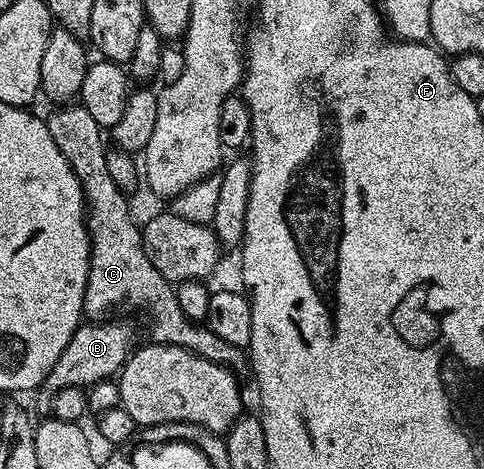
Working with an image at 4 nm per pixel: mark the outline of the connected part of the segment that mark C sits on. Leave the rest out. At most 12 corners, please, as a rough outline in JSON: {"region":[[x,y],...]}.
{"region":[[79,103],[46,120],[84,192],[92,238],[83,316],[144,309],[157,346],[245,368],[191,321],[144,250],[106,169],[106,133]]}

